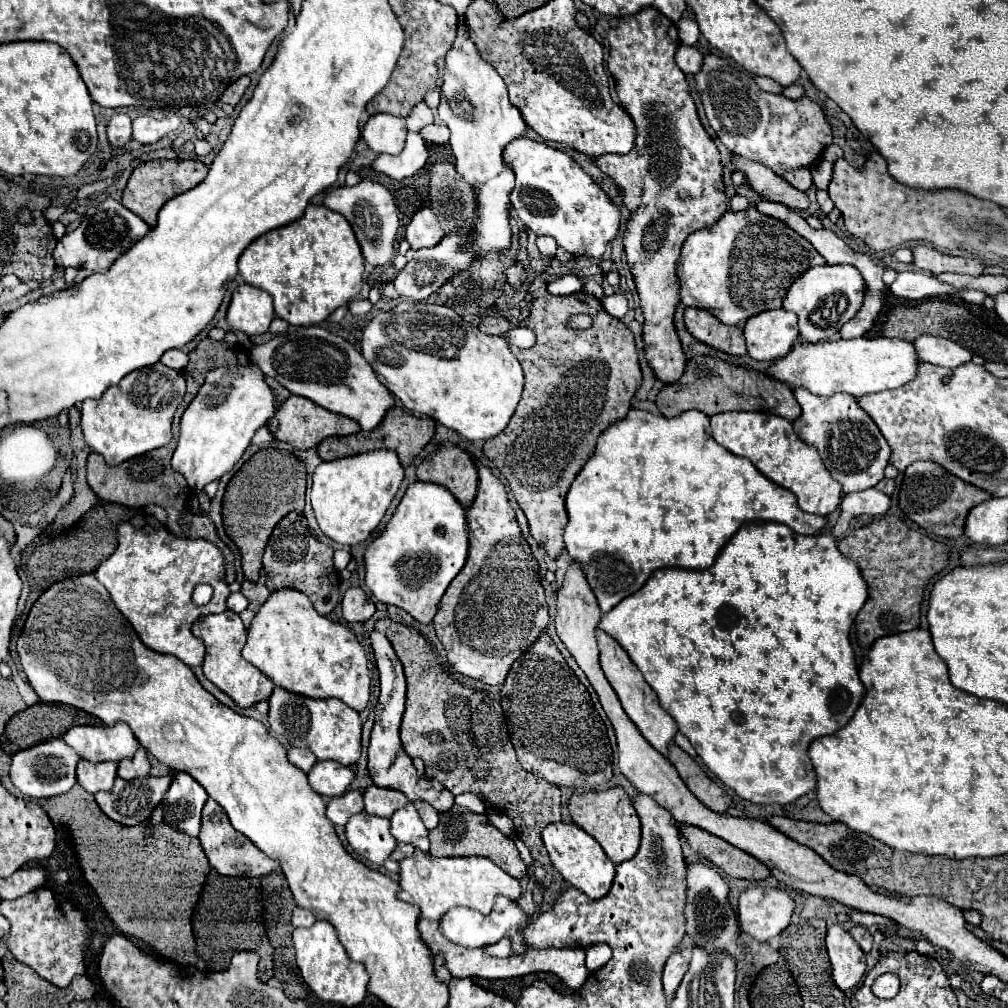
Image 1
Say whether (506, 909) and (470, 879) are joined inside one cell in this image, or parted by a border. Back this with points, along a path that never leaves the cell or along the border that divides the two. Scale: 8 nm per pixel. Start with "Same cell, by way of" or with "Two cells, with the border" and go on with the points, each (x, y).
Two cells, with the border (440, 921), (448, 910), (458, 906), (467, 906), (481, 913), (490, 913), (496, 898), (500, 896), (505, 896), (517, 902)

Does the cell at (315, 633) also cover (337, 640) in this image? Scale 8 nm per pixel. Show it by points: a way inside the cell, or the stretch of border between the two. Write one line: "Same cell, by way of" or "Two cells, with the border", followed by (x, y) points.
Same cell, by way of (327, 631)

